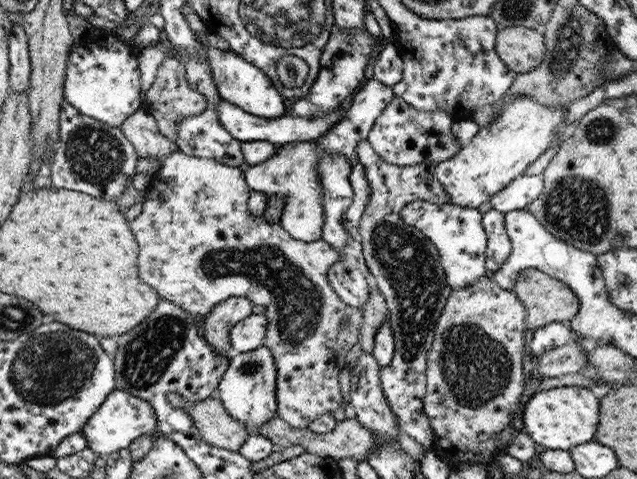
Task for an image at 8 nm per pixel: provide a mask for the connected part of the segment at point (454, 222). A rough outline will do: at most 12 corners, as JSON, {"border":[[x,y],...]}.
{"border":[[413,201],[400,217],[431,240],[452,289],[487,272],[476,208]]}

